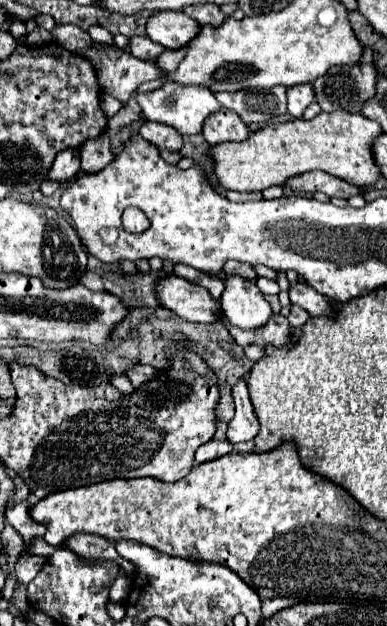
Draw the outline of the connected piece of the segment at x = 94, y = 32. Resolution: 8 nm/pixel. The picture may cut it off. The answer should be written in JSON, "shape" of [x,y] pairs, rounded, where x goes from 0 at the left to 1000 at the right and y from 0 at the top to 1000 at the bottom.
{"shape":[[[240,42],[240,45],[230,48],[230,58],[235,58],[245,67],[261,67],[261,70],[282,70],[282,73],[292,73],[292,58],[287,58],[271,45],[261,45],[261,42]]]}

